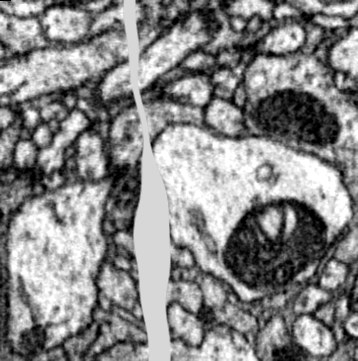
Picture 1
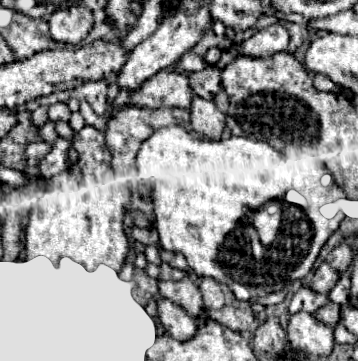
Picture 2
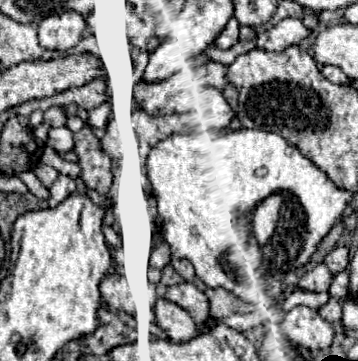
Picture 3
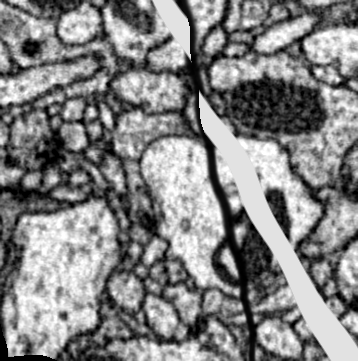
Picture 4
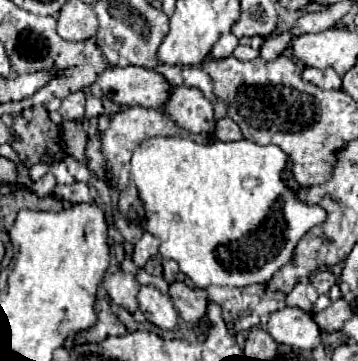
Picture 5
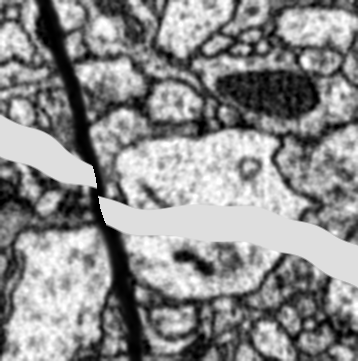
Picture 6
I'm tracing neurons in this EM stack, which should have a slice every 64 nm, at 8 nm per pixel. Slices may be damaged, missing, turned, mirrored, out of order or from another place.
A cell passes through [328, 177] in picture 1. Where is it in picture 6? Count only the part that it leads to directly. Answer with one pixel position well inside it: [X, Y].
[185, 188]

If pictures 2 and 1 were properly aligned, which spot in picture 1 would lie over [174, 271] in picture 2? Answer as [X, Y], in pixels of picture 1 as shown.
[181, 271]

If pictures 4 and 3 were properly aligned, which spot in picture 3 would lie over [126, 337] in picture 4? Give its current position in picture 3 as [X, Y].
[126, 340]

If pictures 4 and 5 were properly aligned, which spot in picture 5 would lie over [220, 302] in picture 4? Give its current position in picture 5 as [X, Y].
[220, 299]

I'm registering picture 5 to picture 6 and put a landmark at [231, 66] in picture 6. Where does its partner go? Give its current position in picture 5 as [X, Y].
[239, 72]

